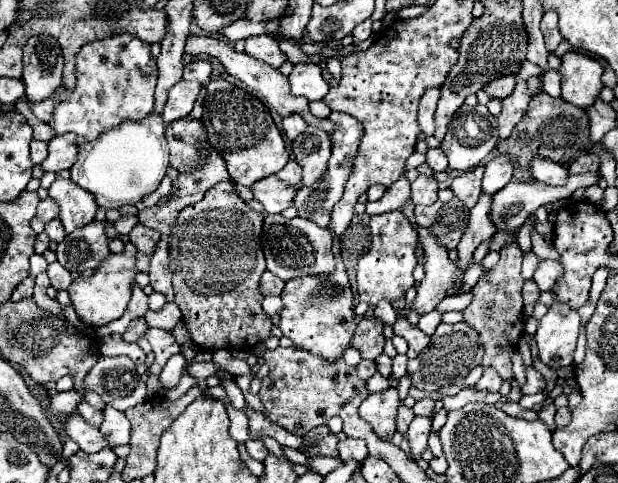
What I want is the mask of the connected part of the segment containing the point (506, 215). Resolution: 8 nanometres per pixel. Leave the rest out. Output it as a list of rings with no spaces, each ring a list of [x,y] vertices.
[[[570,173],[568,179],[566,179],[566,185],[560,185],[560,187],[536,183],[534,179],[530,179],[530,181],[512,179],[504,189],[500,189],[496,195],[492,195],[494,203],[492,203],[490,215],[492,215],[492,221],[494,221],[494,225],[496,225],[498,231],[502,231],[502,229],[518,229],[518,227],[524,223],[524,219],[526,219],[530,213],[534,213],[538,207],[548,205],[548,203],[556,203],[556,201],[560,201],[560,199],[566,199],[566,197],[570,197],[576,189],[580,189],[580,187],[590,187],[590,185],[596,185],[596,183],[598,183],[596,173],[582,173],[582,175]]]

